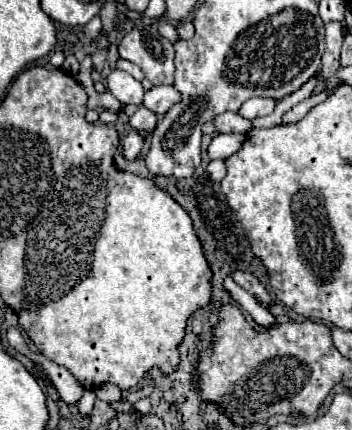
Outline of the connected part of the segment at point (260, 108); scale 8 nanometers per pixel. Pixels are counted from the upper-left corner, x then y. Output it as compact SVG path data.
M250 98L242 104L240 116L248 118L248 120L254 120L258 116L268 116L276 108L276 104L278 104L278 100L274 100L274 98Z

